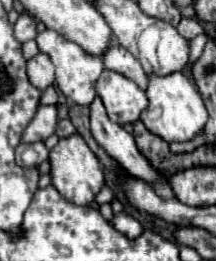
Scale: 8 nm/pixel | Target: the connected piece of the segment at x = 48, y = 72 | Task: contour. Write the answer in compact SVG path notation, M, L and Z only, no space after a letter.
M38 53L28 61L28 79L40 91L54 83L54 65L46 53Z

